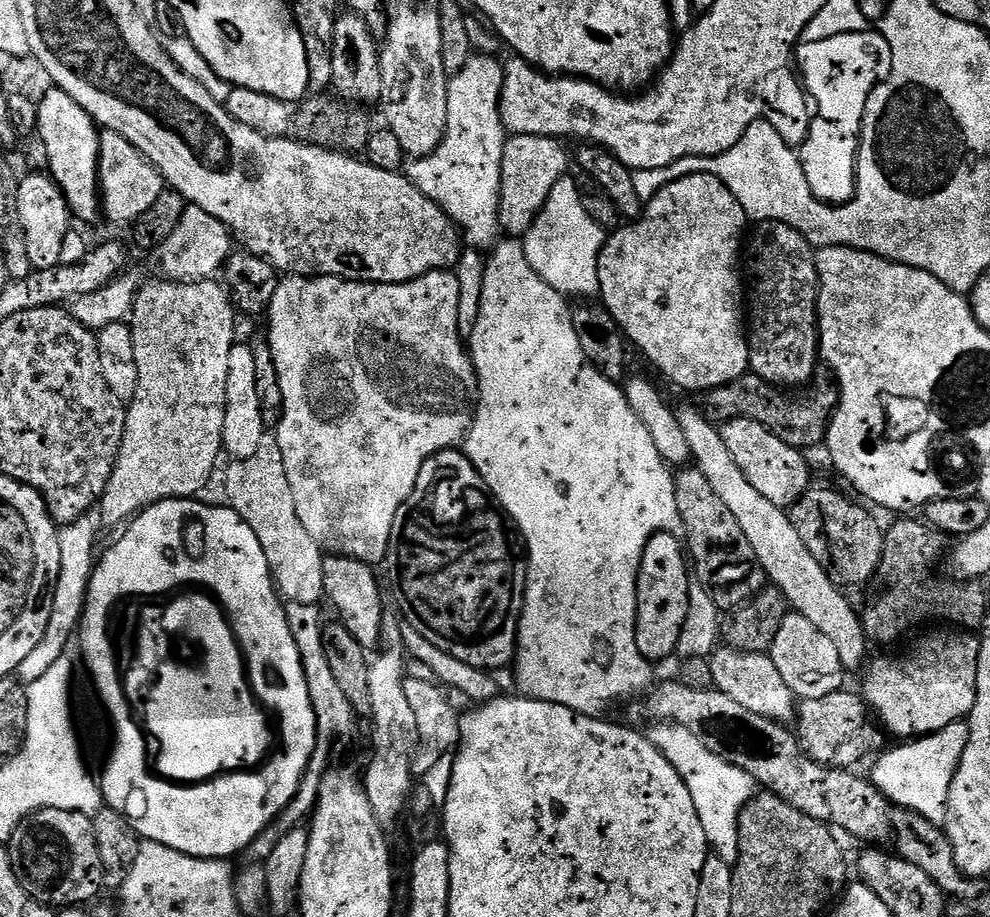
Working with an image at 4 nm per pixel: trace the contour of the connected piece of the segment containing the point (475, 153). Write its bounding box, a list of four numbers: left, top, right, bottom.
[406,54,506,249]

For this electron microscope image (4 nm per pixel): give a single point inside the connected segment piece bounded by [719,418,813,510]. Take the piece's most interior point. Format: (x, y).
(778, 471)

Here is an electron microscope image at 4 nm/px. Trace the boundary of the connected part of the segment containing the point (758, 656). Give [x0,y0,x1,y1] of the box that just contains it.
[710,646,798,722]

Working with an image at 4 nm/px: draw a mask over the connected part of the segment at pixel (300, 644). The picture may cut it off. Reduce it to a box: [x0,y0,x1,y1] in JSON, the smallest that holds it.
[242,603,358,864]

